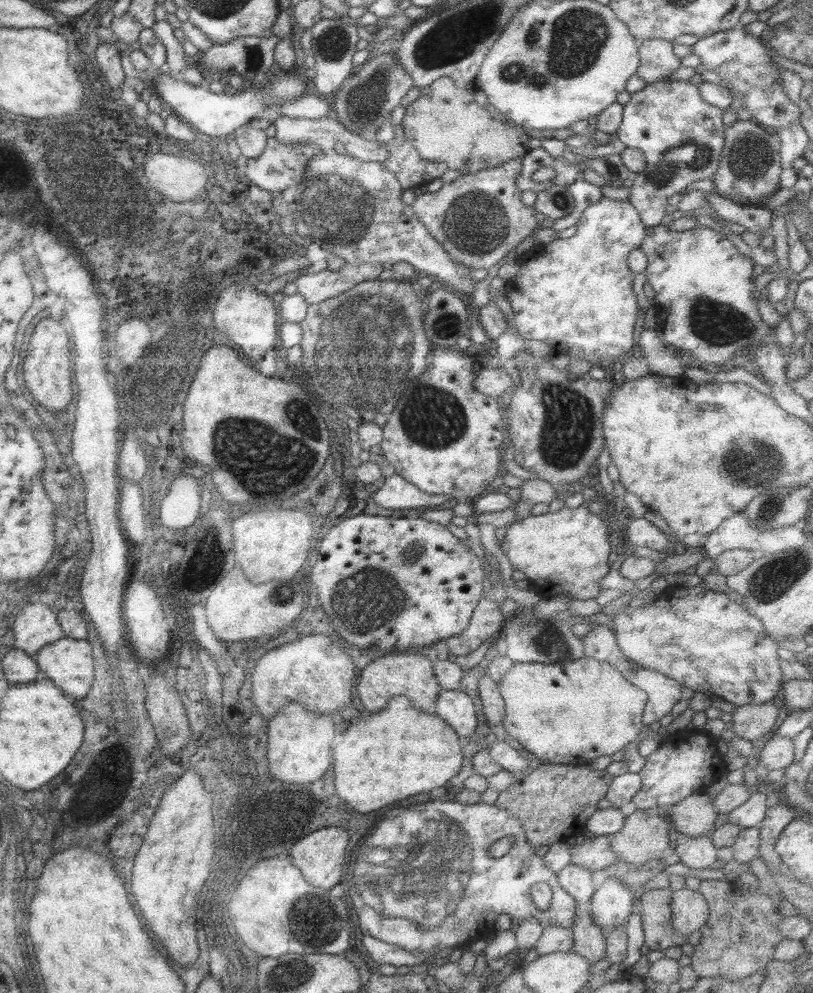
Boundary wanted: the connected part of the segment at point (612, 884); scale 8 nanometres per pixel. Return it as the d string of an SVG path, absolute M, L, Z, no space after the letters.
M606 878L597 884L591 896L591 921L603 930L625 926L628 916L636 910L637 895L627 891L619 881Z

